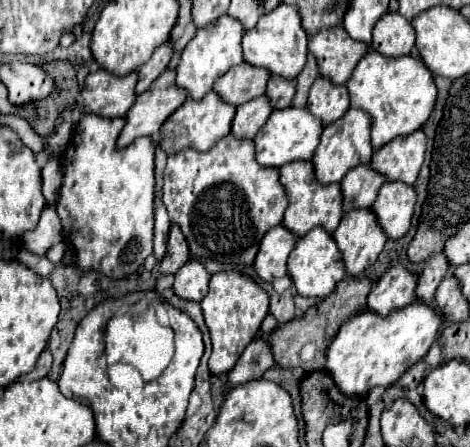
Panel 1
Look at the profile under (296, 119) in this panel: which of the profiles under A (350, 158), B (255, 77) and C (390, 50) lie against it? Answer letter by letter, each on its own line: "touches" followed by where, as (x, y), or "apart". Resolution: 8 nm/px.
A: touches (318, 143)
B: apart
C: apart

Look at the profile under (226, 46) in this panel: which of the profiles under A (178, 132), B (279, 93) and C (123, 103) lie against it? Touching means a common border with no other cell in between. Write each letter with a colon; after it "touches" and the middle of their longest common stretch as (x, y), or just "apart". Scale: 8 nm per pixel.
A: touches (200, 98)
B: apart
C: apart

